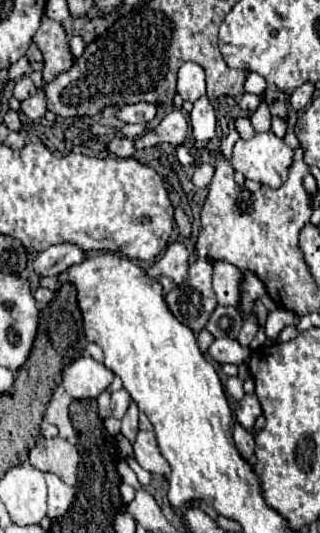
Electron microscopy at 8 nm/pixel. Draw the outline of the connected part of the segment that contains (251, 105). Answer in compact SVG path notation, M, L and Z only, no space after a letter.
M244 93L244 95L240 97L240 101L238 101L238 103L240 103L240 109L242 109L242 111L248 111L248 113L252 115L252 113L256 113L256 109L260 107L260 103L262 103L262 101L264 101L264 99L262 99L260 95Z

